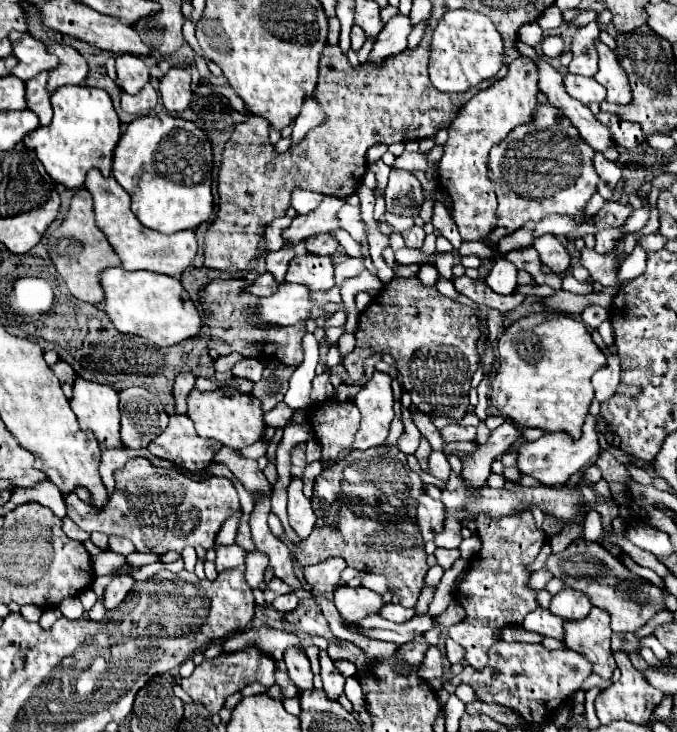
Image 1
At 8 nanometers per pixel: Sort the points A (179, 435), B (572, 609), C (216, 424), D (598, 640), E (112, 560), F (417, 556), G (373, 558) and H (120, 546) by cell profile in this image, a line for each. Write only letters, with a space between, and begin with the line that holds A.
A
B
C
D
E
F G
H

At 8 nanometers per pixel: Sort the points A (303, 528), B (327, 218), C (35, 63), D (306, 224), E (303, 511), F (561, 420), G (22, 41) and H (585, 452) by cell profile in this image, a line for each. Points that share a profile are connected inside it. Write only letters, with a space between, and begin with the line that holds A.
A E
B D
C G
F
H

